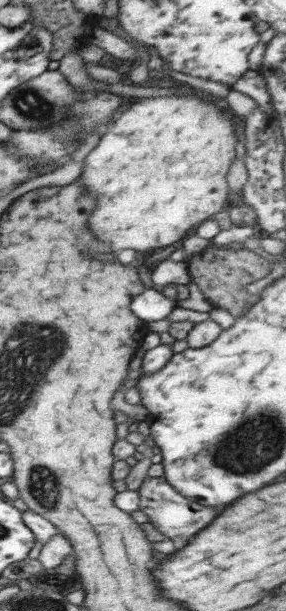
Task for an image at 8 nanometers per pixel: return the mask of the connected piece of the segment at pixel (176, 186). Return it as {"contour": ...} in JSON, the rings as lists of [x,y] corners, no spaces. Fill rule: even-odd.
{"contour":[[[196,95],[182,96],[156,96],[156,98],[147,98],[134,104],[130,110],[126,110],[114,124],[112,130],[106,132],[100,140],[100,146],[96,146],[88,156],[86,156],[86,164],[84,164],[84,172],[80,176],[80,186],[86,186],[88,192],[98,196],[98,204],[96,210],[92,211],[92,215],[88,217],[88,223],[92,234],[102,240],[104,244],[108,244],[110,250],[136,250],[139,255],[145,255],[146,252],[154,250],[155,248],[163,248],[174,242],[179,243],[186,236],[188,230],[192,230],[194,226],[213,218],[223,210],[227,210],[232,191],[227,184],[226,175],[230,171],[230,165],[234,163],[234,156],[236,156],[237,134],[231,115],[228,111],[222,111],[216,105],[205,102],[203,97],[196,97]]]}

